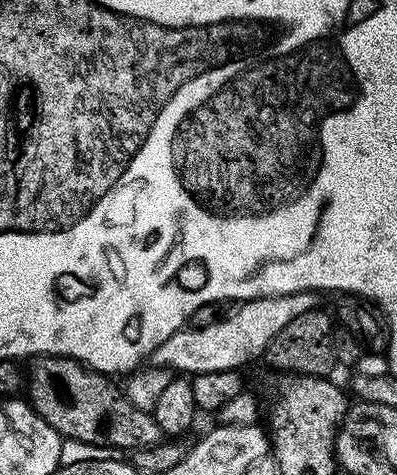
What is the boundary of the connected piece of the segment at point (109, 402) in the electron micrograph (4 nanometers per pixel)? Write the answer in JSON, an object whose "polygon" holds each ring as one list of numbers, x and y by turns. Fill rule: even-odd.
{"polygon":[[38,356,27,368,28,403,65,440,78,440,116,450,150,448,166,439,151,412,144,412,125,397,124,391,109,384,110,377,96,372,71,356]]}

